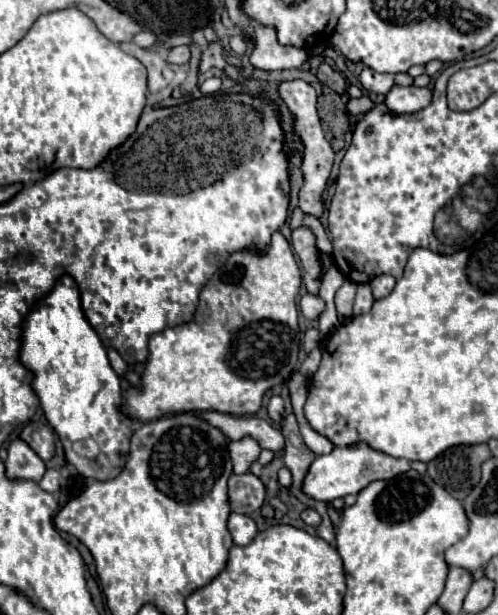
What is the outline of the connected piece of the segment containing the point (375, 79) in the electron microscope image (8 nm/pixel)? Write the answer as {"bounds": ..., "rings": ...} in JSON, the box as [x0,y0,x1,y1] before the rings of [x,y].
{"bounds":[360,67,412,95],"rings":[[[364,67],[360,73],[360,83],[368,93],[386,95],[394,85],[412,85],[412,77],[408,73],[396,73],[396,75],[376,73],[376,71]]]}

